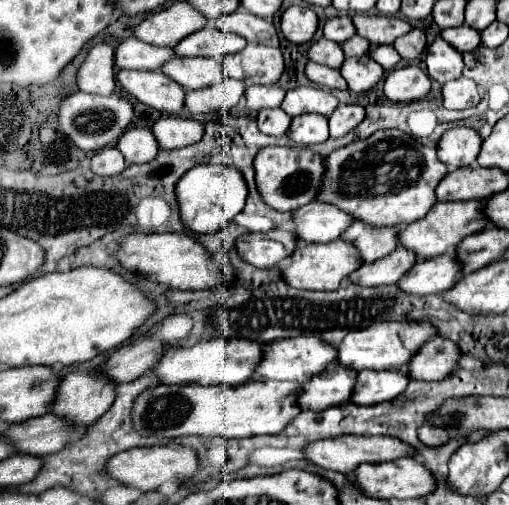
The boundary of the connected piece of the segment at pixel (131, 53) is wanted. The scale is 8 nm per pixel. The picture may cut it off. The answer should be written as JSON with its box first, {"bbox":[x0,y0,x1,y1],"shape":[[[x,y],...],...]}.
{"bbox":[114,36,174,70],"shape":[[[136,36],[126,38],[114,54],[116,68],[130,68],[130,70],[160,70],[166,60],[174,56],[174,48],[158,48],[154,44],[146,44],[136,40]]]}

